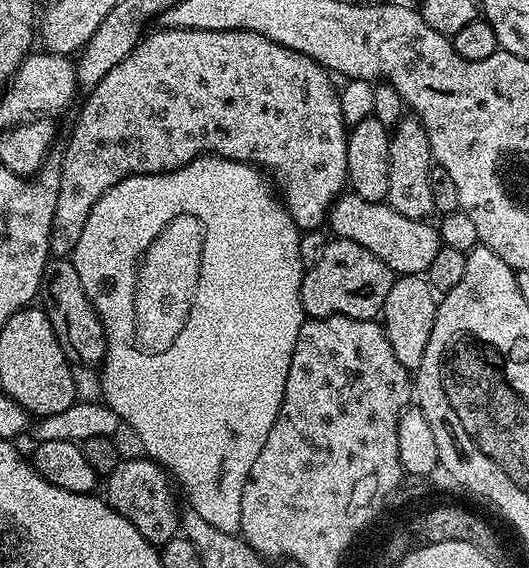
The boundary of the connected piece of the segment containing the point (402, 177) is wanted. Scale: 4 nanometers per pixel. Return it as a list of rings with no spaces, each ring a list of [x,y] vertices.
[[[417,117],[403,118],[393,128],[388,149],[388,193],[385,202],[390,204],[396,213],[404,213],[409,219],[429,220],[435,214],[432,201],[432,181],[430,173],[434,163],[432,145],[428,141],[428,133]]]

